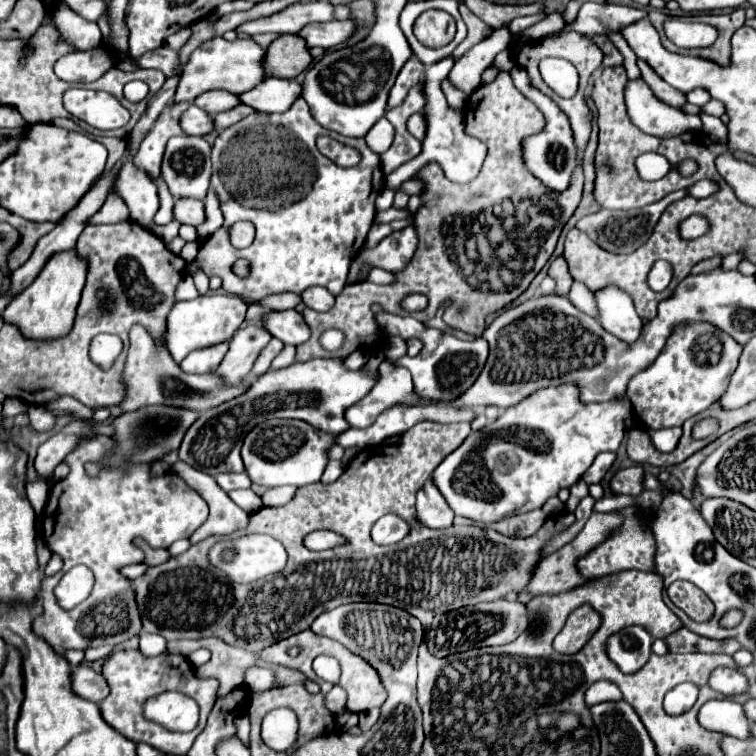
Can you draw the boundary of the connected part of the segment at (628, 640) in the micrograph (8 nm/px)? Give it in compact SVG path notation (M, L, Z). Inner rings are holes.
M632 625L608 639L608 657L620 667L622 673L640 671L652 655L652 637L644 627Z

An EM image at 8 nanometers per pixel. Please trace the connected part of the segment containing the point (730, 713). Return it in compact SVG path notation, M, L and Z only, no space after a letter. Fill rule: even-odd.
M732 699L708 701L698 713L698 721L704 729L728 733L738 739L750 737L750 723L744 717L742 705Z

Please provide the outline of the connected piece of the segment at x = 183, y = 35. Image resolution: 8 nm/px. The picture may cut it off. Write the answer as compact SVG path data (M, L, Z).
M189 27L180 29L175 34L169 36L166 39L165 44L171 47L172 49L175 49L176 51L180 51L180 49L182 49L182 47L186 45L186 42L189 40L191 34L192 34L192 31Z

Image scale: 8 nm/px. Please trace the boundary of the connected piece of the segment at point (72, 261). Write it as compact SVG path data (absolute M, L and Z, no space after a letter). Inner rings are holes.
M76 251L56 253L34 279L34 283L16 295L2 313L4 323L16 325L18 331L34 341L50 341L66 337L72 331L76 307L86 281L86 265L76 257Z

